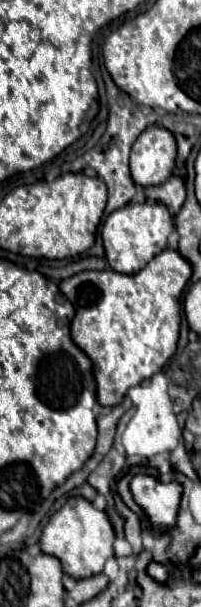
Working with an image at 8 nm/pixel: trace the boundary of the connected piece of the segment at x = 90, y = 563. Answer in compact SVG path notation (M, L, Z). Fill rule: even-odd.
M71 496L61 510L57 510L41 534L41 550L61 560L63 570L73 578L89 578L103 570L107 558L113 556L115 530L109 516L97 510L87 498Z

